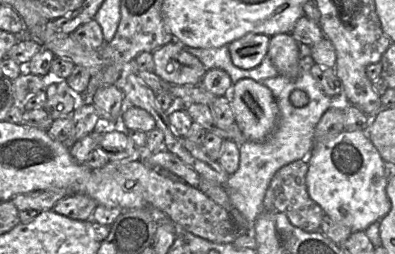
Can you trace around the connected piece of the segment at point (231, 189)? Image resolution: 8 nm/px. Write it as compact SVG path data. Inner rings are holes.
M301 62L301 72L300 72L300 74L299 74L299 76L297 78L289 79L287 77L278 75L276 77L265 79L265 80L261 81L261 83L270 89L270 91L272 92L272 94L273 94L273 96L274 96L274 98L276 100L276 103L278 105L279 117L278 117L278 122L277 122L276 128L274 129L274 131L271 133L271 135L269 137L267 137L265 140L263 140L261 142L244 141L244 142L239 143L240 144L240 149L239 149L240 150L240 160L239 160L238 170L234 174L230 175L226 185L224 186L225 191L226 191L226 193L229 196L229 199L231 201L232 206L235 209L237 209L241 213L241 215L244 217L244 219L245 219L246 230L252 230L253 229L254 222L256 221L256 219L260 215L260 213L264 210L264 197L265 197L266 191L267 191L267 189L269 187L269 184L270 184L273 176L275 175L275 173L279 169L281 169L282 167L284 167L285 165L287 165L287 164L289 164L291 162L294 162L296 160L300 160L300 159L304 159L304 158L308 157L308 155L310 154L310 152L311 152L311 150L312 150L312 148L314 146L315 128L316 128L318 122L320 121L322 115L330 108L330 106L332 104L332 100L333 100L332 97L327 96L323 92L323 90L321 89L319 84L316 82L316 80L311 75L310 69L308 69L306 66L303 66L303 68L302 68L302 62ZM294 90L302 90L302 91L304 91L307 94L308 103L305 106L296 107L296 106L294 106L291 103L290 95L291 95L291 93Z

